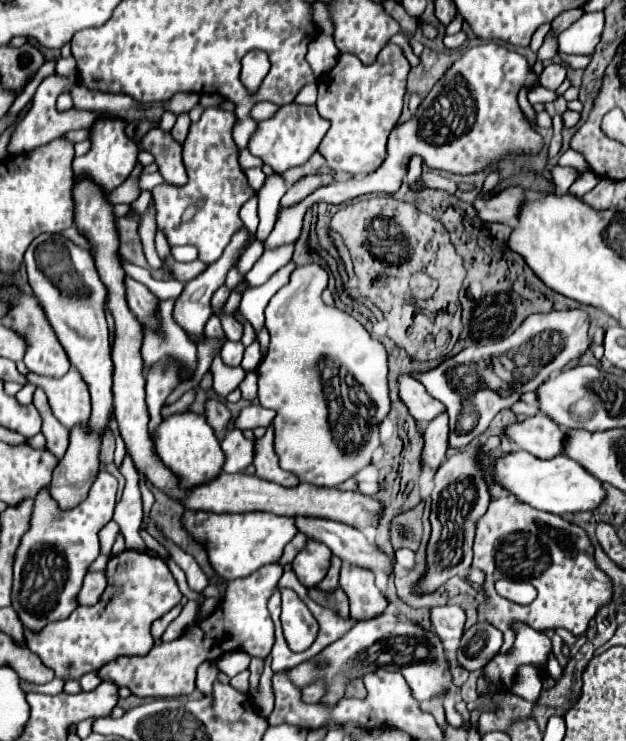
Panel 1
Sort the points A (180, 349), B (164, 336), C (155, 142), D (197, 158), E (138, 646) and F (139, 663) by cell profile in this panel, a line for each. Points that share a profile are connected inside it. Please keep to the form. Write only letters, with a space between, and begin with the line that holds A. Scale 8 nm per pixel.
A B
C
D
E
F

